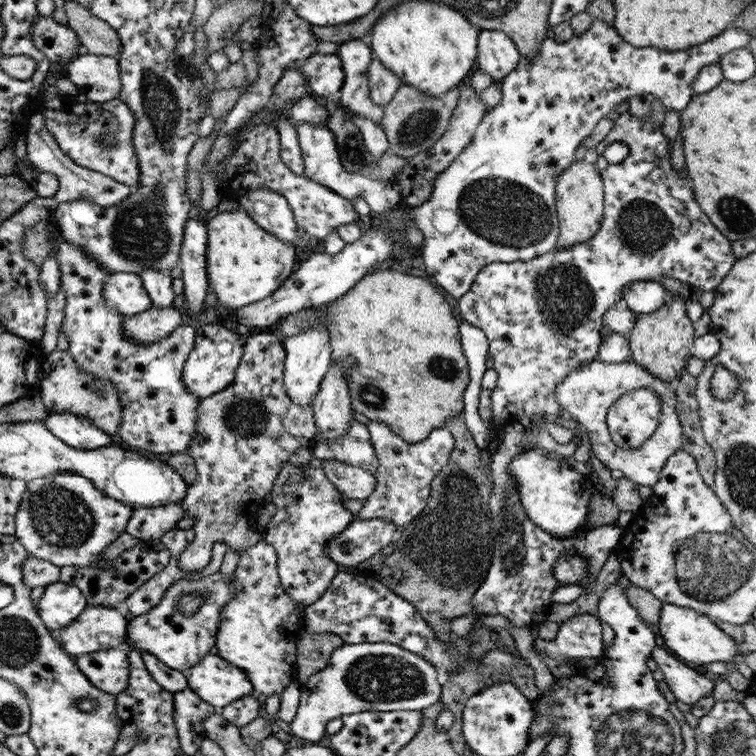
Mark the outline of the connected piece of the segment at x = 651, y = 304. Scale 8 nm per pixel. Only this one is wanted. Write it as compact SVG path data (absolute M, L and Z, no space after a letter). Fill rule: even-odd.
M637 281L626 285L622 292L623 304L637 314L656 312L669 297L662 284Z

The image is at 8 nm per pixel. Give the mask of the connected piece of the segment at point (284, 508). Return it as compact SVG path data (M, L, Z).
M290 461L284 463L280 475L275 480L275 486L272 487L271 495L271 502L277 511L264 529L262 539L273 545L278 552L279 576L288 596L291 596L296 603L304 603L305 606L314 604L341 571L341 568L327 555L328 541L339 535L355 517L344 506L343 494L328 480L322 468L294 466Z

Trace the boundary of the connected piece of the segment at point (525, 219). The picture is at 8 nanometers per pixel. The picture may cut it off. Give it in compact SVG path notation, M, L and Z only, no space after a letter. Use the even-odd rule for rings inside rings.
M595 19L592 26L588 28L581 36L573 35L569 42L556 42L550 35L547 36L541 44L539 52L533 56L523 56L518 61L517 67L512 69L502 79L500 102L492 107L482 119L482 122L476 127L475 136L472 137L472 142L456 157L448 168L438 175L435 180L433 193L428 200L419 204L412 209L412 221L417 228L424 234L423 246L419 253L424 259L426 270L434 282L442 287L448 294L455 299L460 299L466 292L469 292L474 284L475 276L479 270L488 264L496 263L514 263L518 260L526 261L536 259L548 252L554 251L556 247L556 240L558 239L559 220L557 217L557 210L555 207L556 198L556 181L558 175L565 171L570 164L575 162L574 152L578 150L581 142L592 134L594 127L606 117L616 116L616 106L620 102L626 102L633 96L654 95L669 110L681 111L688 106L690 99L693 97L693 90L691 84L696 80L700 69L710 64L718 64L721 56L727 52L744 48L752 40L752 36L744 29L741 21L729 26L725 31L720 32L710 40L704 41L702 44L692 45L687 49L680 49L674 52L666 51L664 49L654 47L633 47L631 43L626 42L611 24L604 24L602 20Z

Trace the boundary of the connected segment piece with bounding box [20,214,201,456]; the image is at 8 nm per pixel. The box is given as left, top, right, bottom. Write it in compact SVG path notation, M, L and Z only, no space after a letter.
M55 215L30 226L24 233L22 242L22 254L28 262L34 262L38 270L42 270L47 262L48 256L54 254L58 264L60 264L60 288L64 290L67 297L66 318L64 319L62 330L68 337L69 351L72 353L76 364L84 374L90 374L95 379L108 379L116 388L120 404L123 406L123 418L119 426L119 434L132 448L140 448L146 452L154 454L175 455L187 452L191 444L195 442L198 433L198 406L201 399L192 393L183 380L183 369L186 367L187 360L191 356L191 351L195 346L196 329L193 324L182 324L160 342L151 344L139 344L131 340L131 337L124 329L124 316L120 312L112 310L105 298L105 285L112 273L104 269L104 265L94 261L88 250L80 249L80 246L64 239L63 232L56 222Z

